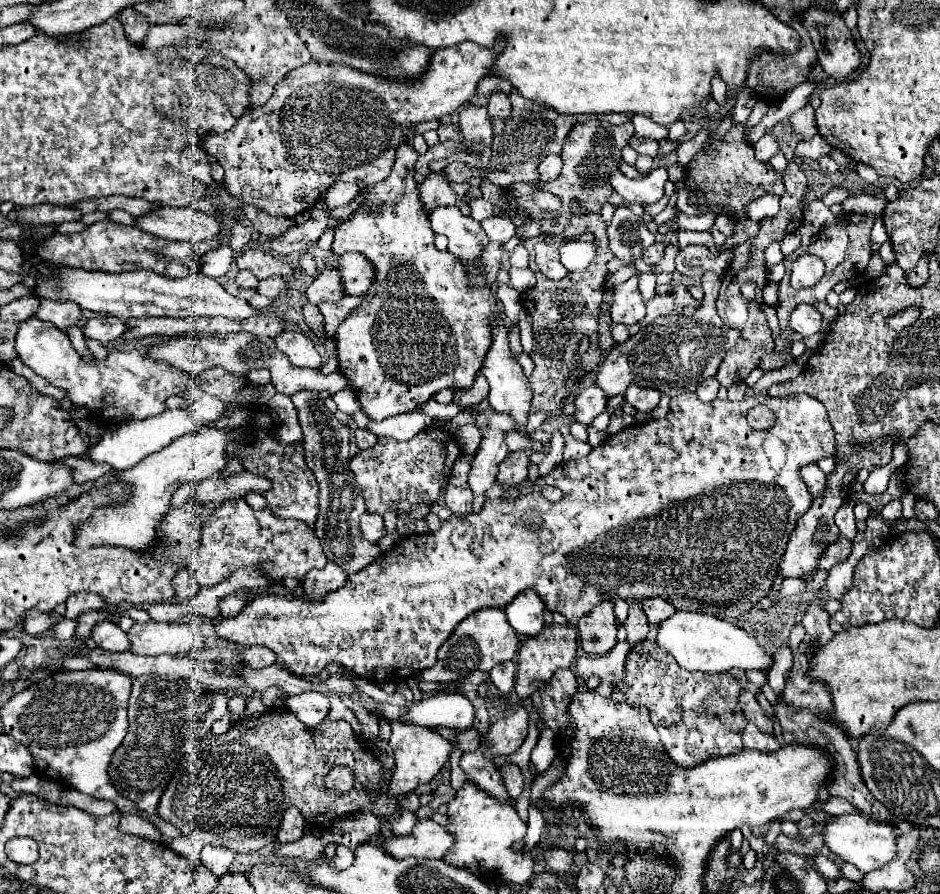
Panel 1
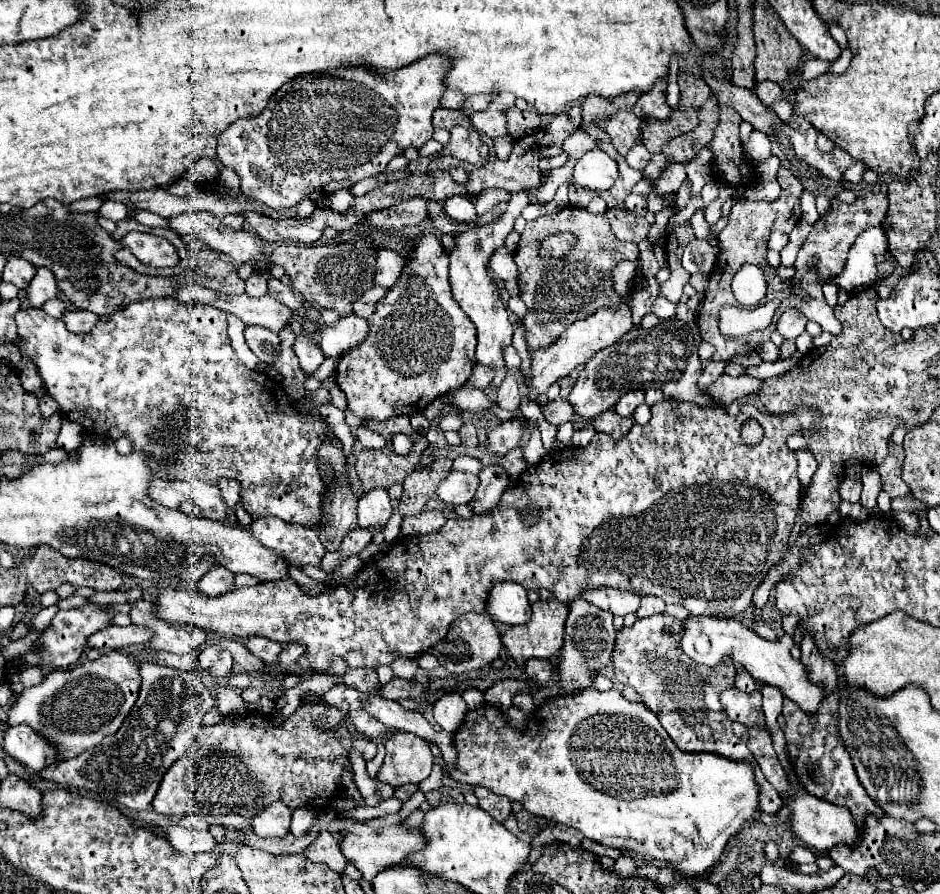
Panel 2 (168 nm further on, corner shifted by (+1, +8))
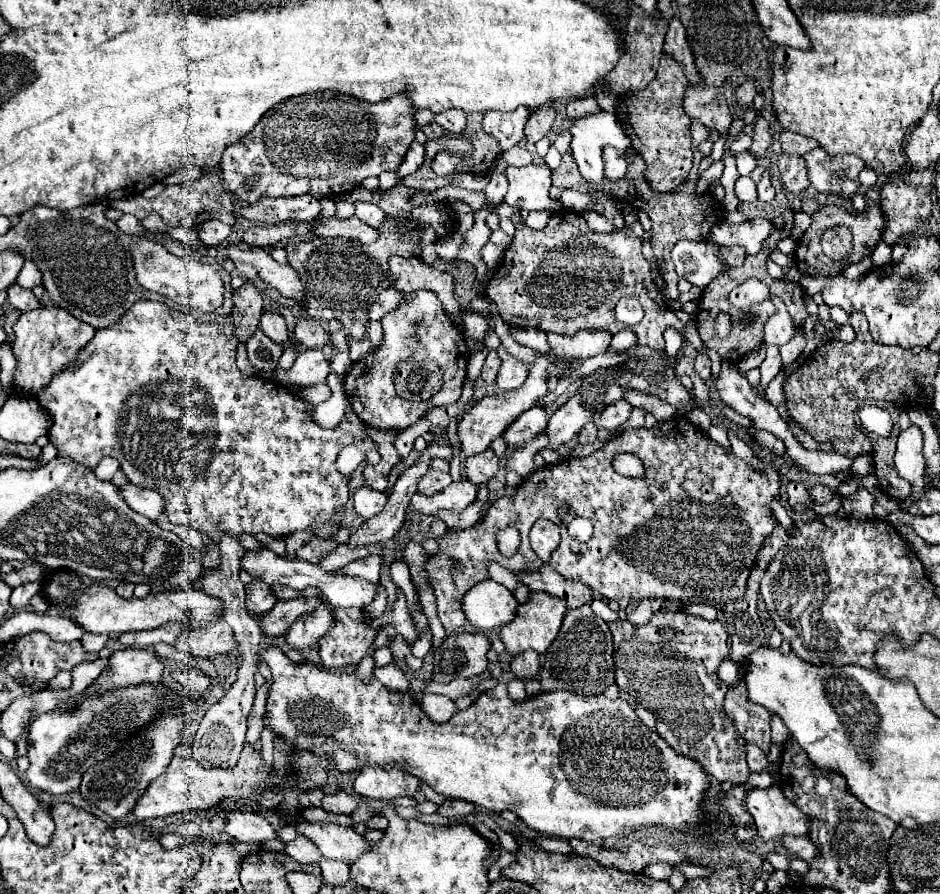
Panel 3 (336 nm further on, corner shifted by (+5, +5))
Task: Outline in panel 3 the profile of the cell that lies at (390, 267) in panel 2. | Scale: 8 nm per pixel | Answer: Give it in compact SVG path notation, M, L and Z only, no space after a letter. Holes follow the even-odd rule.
M399 258L389 260L389 270L393 272L393 288L399 292L431 290L443 304L443 310L461 310L455 300L455 278L441 272L419 258Z

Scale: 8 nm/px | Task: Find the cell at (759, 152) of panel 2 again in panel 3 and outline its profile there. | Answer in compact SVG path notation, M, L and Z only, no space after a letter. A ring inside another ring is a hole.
M743 150L739 156L737 156L737 172L741 176L749 176L751 170L757 166L757 158L753 154L749 154L747 150Z

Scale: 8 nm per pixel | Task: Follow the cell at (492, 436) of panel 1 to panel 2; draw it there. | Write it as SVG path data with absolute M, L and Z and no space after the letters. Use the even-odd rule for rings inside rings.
M511 371L511 375L501 383L501 389L497 389L497 407L501 409L519 409L521 397L517 391L517 375Z

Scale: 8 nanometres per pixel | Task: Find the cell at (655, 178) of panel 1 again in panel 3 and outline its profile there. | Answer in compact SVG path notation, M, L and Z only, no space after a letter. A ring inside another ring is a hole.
M599 112L575 120L569 132L573 136L571 154L579 166L581 176L587 182L603 180L605 174L603 174L601 152L605 146L612 146L620 151L625 151L631 146L631 140L617 124L615 114L607 114L607 112Z

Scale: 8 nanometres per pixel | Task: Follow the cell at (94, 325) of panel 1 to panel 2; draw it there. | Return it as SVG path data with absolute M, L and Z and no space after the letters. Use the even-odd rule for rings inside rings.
M67 311L63 315L63 321L67 325L69 331L73 333L89 333L95 329L95 325L101 321L99 315L91 313L91 311Z

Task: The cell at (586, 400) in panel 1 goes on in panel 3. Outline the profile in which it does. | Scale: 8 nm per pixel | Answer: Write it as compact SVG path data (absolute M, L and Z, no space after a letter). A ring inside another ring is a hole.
M529 408L527 412L523 412L515 422L511 422L507 428L505 428L505 434L503 434L503 440L507 446L513 446L513 448L519 448L523 446L523 442L535 438L537 434L541 434L545 430L545 424L547 424L547 418L545 418L545 408Z

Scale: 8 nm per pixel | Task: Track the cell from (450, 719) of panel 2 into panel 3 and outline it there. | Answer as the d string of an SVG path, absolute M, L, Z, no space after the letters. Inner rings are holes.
M425 694L421 700L421 708L425 708L425 714L431 720L437 720L437 724L443 724L457 712L453 700L441 694Z

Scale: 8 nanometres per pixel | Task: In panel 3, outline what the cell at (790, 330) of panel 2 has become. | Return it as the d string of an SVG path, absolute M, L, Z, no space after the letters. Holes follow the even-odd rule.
M777 310L773 316L769 316L769 320L765 322L765 344L775 344L775 346L783 346L787 344L791 338L795 336L795 324L791 322L789 312Z

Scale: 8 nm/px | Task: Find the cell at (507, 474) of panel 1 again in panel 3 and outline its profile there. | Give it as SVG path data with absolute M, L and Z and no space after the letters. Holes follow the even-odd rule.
M481 484L477 500L469 508L465 508L465 512L443 512L443 510L439 510L435 514L435 518L443 520L449 530L467 530L479 522L479 518L483 516L485 510L487 510L487 486Z

